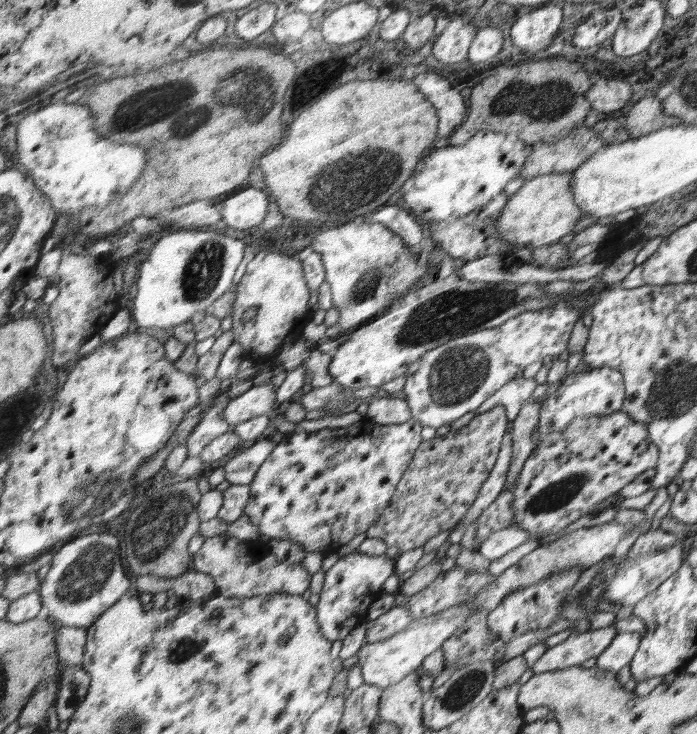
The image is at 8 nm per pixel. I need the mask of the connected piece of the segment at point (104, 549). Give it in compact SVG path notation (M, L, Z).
M104 530L76 537L54 550L55 559L41 588L45 615L64 626L87 630L94 626L134 584L128 578L120 550L118 536L112 532L104 534Z

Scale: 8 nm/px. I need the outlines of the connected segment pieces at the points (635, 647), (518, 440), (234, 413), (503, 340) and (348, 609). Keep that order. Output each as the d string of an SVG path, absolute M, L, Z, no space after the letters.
M639 632L616 634L611 640L610 646L596 657L596 665L615 673L622 670L624 666L630 665L632 658L639 650L639 644L642 640L641 635Z
M533 399L528 400L522 405L516 418L512 421L511 462L502 491L506 487L510 487L514 477L518 478L525 460L534 448L531 438L534 426L539 422L540 408L542 408L542 402Z
M272 382L261 386L253 385L250 390L230 399L222 409L222 418L228 426L238 426L254 416L268 414L276 403L276 390Z
M554 306L540 311L522 313L500 326L456 337L452 342L446 342L444 346L438 346L428 354L424 353L424 358L408 366L408 374L403 375L406 380L401 392L406 394L405 401L408 403L412 418L418 419L423 426L437 429L439 426L458 420L467 412L475 411L496 390L514 379L518 372L532 365L532 362L540 361L546 356L552 356L554 359L560 352L564 352L566 342L572 334L572 328L581 317L580 311L567 306Z
M359 551L340 556L338 561L325 572L324 584L316 607L319 610L320 633L326 638L342 640L354 627L362 623L368 609L380 595L384 594L382 585L394 574L396 558L386 554L367 555Z

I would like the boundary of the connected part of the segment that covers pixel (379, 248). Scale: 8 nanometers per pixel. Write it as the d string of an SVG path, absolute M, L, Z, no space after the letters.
M360 220L338 226L330 224L322 230L324 232L318 232L312 241L312 249L322 254L325 280L330 284L333 307L339 312L337 323L343 332L339 341L350 336L362 320L394 304L396 298L401 298L430 270L430 260L420 262L419 252L413 252L400 235L382 224L365 224Z

